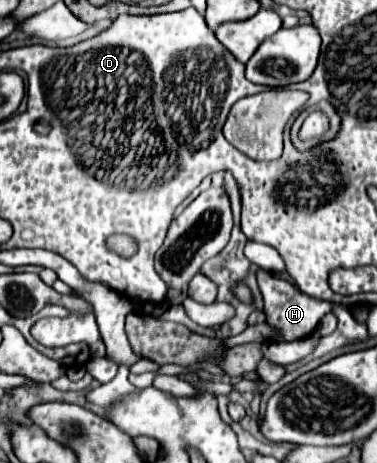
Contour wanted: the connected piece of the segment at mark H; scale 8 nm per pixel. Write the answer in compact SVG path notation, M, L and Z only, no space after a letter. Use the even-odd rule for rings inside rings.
M261 270L261 272L257 274L257 280L259 280L259 290L261 290L261 294L263 294L263 300L265 300L265 316L267 316L267 322L283 334L285 342L307 338L311 332L317 330L319 320L321 320L327 312L331 312L331 304L329 304L329 302L311 298L311 296L299 292L297 288L293 288L287 280L283 280L283 278L277 276L277 274L271 274L271 272Z

